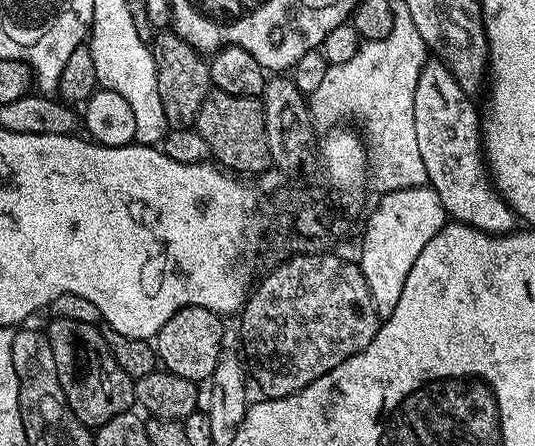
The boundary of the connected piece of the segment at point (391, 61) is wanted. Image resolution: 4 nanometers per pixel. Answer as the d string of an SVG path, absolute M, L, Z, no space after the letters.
M409 25L406 32L408 42L403 42L397 36L364 42L360 50L354 52L354 57L346 60L346 64L329 66L321 86L310 96L310 113L317 127L332 128L347 123L344 122L347 118L357 122L355 125L364 139L366 151L366 182L368 178L377 195L428 185L426 164L422 164L422 155L418 152L418 135L414 129L414 88L418 88L418 76L424 63L429 61L430 51L424 45L422 36L418 36L418 28Z

